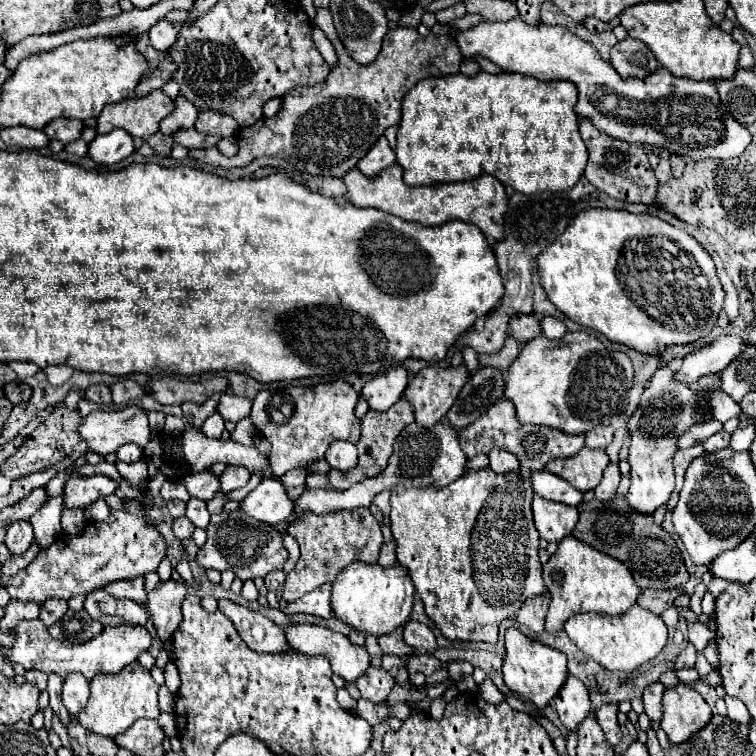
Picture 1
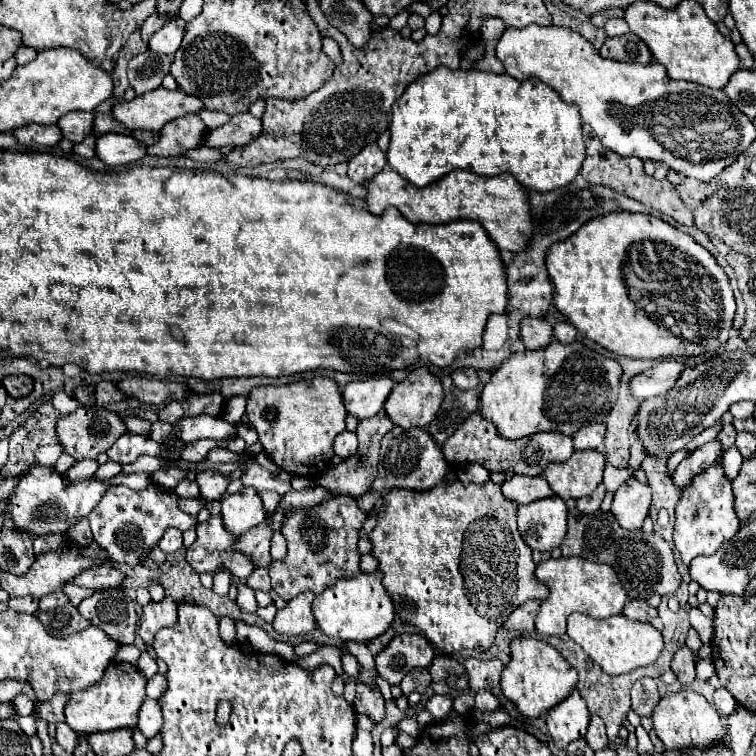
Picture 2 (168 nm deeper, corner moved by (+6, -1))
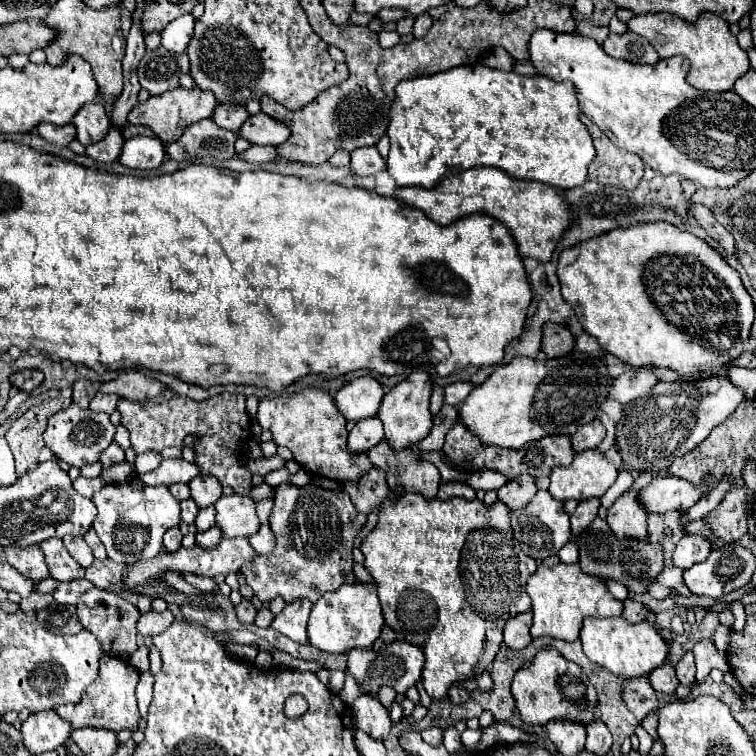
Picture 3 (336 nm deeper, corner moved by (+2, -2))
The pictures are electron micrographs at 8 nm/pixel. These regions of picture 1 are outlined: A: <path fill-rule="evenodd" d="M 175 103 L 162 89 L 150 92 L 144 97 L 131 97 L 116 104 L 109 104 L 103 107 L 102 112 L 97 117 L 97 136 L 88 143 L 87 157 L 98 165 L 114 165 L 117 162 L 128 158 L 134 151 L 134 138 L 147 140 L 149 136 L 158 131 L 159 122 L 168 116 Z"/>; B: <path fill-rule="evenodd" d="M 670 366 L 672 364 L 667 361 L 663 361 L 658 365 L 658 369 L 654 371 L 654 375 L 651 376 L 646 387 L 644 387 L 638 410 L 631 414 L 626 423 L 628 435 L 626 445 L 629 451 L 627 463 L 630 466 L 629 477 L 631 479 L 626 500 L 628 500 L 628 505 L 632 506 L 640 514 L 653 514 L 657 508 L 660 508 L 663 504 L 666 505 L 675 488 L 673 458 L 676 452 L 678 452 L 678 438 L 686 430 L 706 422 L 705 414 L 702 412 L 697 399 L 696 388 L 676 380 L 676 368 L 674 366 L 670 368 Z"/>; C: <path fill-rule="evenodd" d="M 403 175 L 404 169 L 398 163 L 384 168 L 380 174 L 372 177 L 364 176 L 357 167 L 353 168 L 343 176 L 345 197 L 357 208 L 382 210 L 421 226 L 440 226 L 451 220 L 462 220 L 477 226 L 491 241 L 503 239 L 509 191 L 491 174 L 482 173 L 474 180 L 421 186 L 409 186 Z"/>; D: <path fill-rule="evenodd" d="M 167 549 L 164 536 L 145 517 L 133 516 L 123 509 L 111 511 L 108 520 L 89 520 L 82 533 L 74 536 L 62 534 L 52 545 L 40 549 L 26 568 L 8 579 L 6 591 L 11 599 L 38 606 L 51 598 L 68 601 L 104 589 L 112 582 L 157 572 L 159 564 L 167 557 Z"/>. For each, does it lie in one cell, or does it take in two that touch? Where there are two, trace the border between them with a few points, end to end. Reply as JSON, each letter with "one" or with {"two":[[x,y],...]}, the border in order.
{"A":{"two":[[97,134],[106,133],[114,128],[120,128],[124,129],[133,138]]},"B":"one","C":"one","D":"one"}

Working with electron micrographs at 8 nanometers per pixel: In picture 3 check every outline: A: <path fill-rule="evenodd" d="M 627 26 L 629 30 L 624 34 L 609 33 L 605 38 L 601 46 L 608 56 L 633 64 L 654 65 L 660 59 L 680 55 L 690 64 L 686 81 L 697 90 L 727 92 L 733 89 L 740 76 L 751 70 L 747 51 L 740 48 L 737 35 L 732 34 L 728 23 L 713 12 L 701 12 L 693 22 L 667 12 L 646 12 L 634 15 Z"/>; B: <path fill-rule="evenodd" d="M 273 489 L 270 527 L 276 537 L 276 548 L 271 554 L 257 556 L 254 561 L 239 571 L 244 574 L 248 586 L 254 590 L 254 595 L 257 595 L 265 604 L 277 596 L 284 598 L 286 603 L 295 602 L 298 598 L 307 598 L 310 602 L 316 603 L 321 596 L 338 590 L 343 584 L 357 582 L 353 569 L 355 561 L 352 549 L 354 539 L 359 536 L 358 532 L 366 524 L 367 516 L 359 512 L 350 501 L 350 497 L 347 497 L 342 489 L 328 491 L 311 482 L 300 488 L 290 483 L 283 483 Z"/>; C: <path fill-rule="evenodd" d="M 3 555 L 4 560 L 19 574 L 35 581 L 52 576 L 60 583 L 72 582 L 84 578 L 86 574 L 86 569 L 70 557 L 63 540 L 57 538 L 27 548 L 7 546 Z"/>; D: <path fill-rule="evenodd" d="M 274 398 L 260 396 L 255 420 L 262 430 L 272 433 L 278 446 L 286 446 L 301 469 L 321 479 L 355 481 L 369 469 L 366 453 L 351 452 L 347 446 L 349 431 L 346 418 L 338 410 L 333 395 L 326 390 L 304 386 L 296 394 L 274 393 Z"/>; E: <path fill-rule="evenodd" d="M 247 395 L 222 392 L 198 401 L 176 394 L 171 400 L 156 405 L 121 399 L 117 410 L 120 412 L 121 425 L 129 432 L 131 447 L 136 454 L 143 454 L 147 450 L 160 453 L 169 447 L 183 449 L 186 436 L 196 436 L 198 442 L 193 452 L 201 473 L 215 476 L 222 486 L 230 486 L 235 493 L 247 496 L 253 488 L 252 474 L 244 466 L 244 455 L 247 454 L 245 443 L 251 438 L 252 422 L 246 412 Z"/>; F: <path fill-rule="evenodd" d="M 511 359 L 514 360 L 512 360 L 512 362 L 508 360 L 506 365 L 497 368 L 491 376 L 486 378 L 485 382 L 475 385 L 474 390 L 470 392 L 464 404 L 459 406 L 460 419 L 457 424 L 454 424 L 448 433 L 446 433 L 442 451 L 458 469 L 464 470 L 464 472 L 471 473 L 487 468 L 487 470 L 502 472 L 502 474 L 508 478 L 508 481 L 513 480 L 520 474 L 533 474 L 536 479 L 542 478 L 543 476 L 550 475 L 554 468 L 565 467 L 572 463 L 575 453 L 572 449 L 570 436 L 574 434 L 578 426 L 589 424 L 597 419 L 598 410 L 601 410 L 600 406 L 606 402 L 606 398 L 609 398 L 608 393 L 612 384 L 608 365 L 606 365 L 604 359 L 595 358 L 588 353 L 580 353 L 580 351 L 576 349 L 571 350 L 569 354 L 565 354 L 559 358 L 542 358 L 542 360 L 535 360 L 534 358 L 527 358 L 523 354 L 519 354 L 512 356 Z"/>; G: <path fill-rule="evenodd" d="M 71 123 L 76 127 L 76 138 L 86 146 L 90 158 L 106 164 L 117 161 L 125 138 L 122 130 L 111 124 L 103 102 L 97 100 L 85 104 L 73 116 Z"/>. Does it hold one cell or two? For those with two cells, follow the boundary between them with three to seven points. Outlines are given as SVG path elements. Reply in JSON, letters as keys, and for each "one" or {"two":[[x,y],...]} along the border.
{"A":{"two":[[629,30],[642,35],[654,47],[661,58]]},"B":"one","C":{"two":[[39,545],[38,547],[43,554],[49,575]]},"D":"one","E":"one","F":{"two":[[459,421],[484,443],[502,447],[517,448],[546,435],[565,434],[569,437]]},"G":{"two":[[110,123],[103,136],[86,147]]}}

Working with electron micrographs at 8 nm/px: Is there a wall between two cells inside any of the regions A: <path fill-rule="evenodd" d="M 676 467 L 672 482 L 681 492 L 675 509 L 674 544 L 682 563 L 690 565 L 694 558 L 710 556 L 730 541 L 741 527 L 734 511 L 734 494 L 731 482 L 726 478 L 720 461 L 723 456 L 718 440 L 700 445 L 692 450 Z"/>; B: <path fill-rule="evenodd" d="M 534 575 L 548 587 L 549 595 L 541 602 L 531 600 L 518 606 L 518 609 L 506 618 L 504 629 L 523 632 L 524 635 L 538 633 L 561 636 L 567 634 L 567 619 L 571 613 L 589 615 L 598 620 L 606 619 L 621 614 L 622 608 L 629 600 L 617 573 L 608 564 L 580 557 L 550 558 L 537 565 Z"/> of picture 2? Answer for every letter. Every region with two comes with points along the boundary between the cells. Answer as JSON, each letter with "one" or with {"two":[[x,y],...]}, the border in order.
{"A":{"two":[[719,461],[717,460],[708,468],[698,473],[691,480],[690,484],[680,491]]},"B":{"two":[[540,602],[534,617],[535,632]]}}

